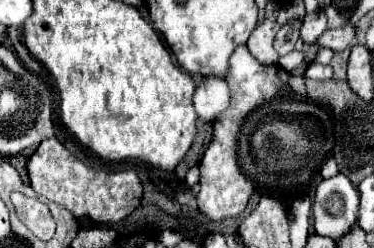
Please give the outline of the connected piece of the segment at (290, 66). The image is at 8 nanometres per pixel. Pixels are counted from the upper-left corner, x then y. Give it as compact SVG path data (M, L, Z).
M293 50L293 52L289 52L289 54L285 54L285 56L281 56L279 58L279 66L281 68L285 68L285 70L295 70L297 66L301 66L305 62L305 56L303 56L303 52L297 52L297 50Z

